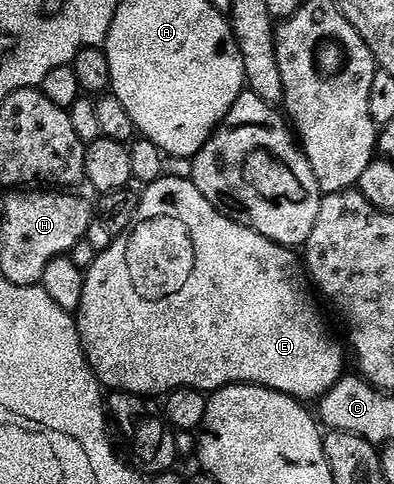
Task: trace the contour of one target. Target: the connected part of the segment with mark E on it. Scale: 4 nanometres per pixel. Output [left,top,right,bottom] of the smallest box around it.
[76,177,348,401]

